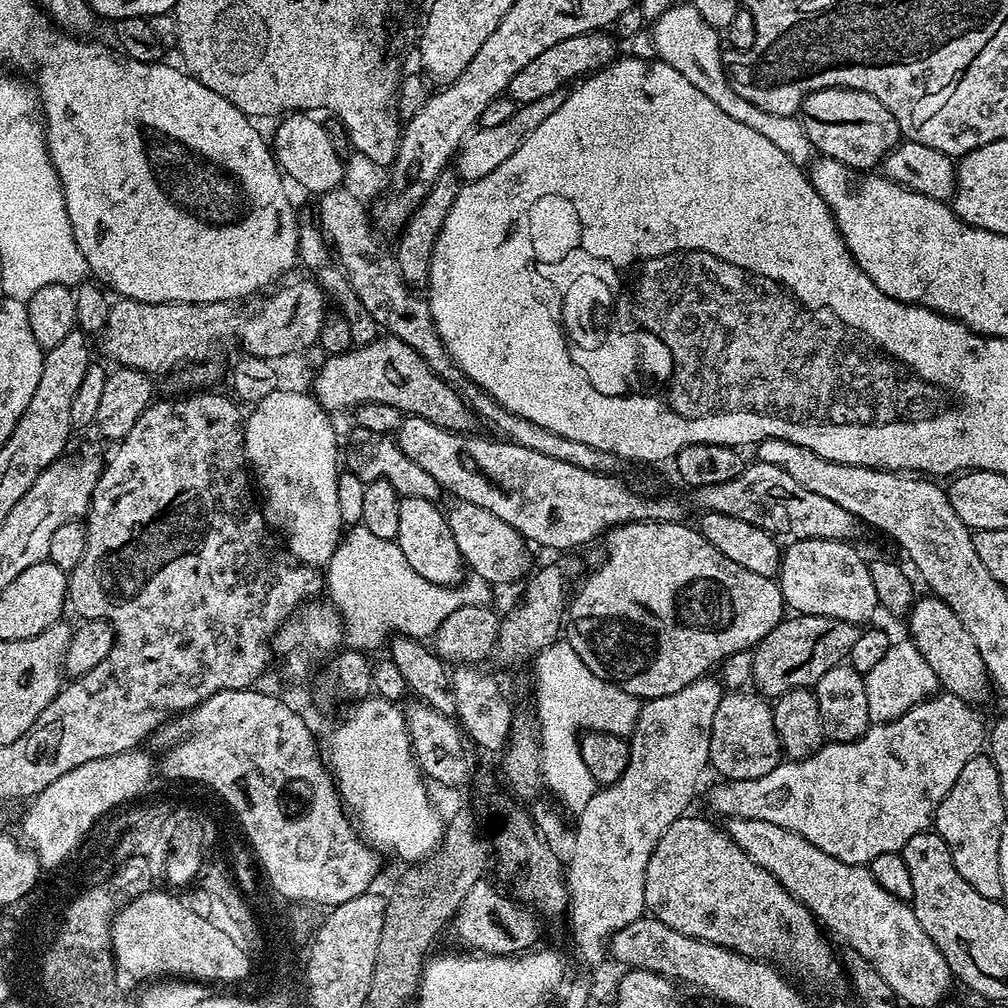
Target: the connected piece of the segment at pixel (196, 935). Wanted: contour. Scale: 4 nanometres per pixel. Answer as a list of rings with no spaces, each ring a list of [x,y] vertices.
[[[151,890],[144,892],[138,898],[134,898],[128,903],[125,908],[121,908],[112,918],[112,954],[116,957],[116,974],[117,982],[123,988],[129,988],[129,985],[134,985],[138,982],[152,982],[157,978],[187,978],[189,981],[213,982],[212,980],[244,980],[248,976],[248,971],[251,970],[252,964],[248,961],[248,956],[243,952],[244,948],[238,943],[231,933],[222,934],[217,927],[213,926],[207,918],[207,915],[195,912],[192,908],[187,908],[182,901],[176,896],[171,896],[168,892],[158,892]]]

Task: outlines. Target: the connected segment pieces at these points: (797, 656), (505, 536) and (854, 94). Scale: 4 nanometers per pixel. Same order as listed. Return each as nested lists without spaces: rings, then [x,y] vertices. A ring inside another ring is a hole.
[[[789,615],[760,640],[752,653],[751,683],[755,691],[765,698],[775,698],[790,690],[815,689],[818,678],[822,678],[826,670],[847,661],[860,633],[857,625],[838,618]]]
[[[456,500],[446,508],[446,515],[450,534],[454,534],[460,557],[471,575],[482,578],[490,586],[497,586],[496,584],[512,584],[520,579],[523,581],[533,571],[534,563],[532,564],[532,556],[528,553],[529,541],[518,530],[514,530],[514,526],[502,522],[498,514],[490,514],[490,510],[474,506],[465,500]]]
[[[827,88],[809,92],[804,98],[802,123],[813,149],[820,156],[829,156],[853,170],[872,170],[901,143],[898,122],[874,98],[849,88]],[[860,168],[860,169],[859,169]]]

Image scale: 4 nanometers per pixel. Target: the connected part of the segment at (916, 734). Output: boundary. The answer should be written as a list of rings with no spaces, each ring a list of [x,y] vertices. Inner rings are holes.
[[[941,691],[935,696],[929,696],[927,700],[916,704],[910,710],[906,710],[906,714],[902,714],[898,718],[887,720],[884,724],[872,724],[856,740],[845,744],[826,742],[813,756],[808,756],[805,760],[785,759],[774,770],[770,770],[770,774],[762,774],[762,778],[719,782],[720,784],[713,786],[712,793],[708,796],[708,804],[718,815],[724,816],[723,818],[737,816],[744,819],[754,818],[762,822],[774,822],[786,830],[797,832],[802,838],[806,838],[806,842],[818,846],[818,850],[838,858],[842,862],[853,866],[871,865],[872,860],[878,858],[878,854],[900,852],[906,846],[906,842],[910,842],[910,838],[914,838],[914,834],[929,831],[937,806],[942,802],[942,798],[946,798],[946,794],[952,789],[954,782],[958,782],[958,774],[962,774],[962,766],[966,766],[966,762],[970,762],[970,758],[981,755],[986,744],[986,724],[984,728],[984,720],[976,711],[977,709],[968,701],[951,696],[949,692]]]

